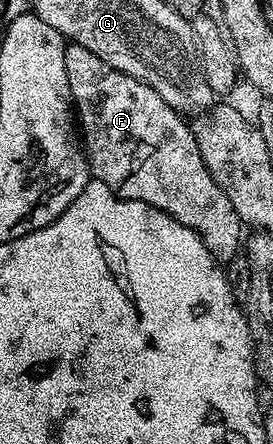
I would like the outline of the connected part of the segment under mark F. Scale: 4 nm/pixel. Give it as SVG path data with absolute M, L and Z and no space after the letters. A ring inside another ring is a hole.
M67 42L64 70L68 72L68 89L80 124L80 135L84 140L91 176L104 181L104 185L108 185L108 189L115 191L121 199L146 203L153 210L168 213L170 218L180 221L180 225L188 225L190 232L204 241L215 259L229 261L235 258L244 239L244 224L236 209L232 209L232 201L228 201L224 189L220 189L212 173L208 173L208 165L204 165L204 157L200 157L191 124L173 111L164 97L156 93L156 89L100 61L100 57L84 49L84 45Z

